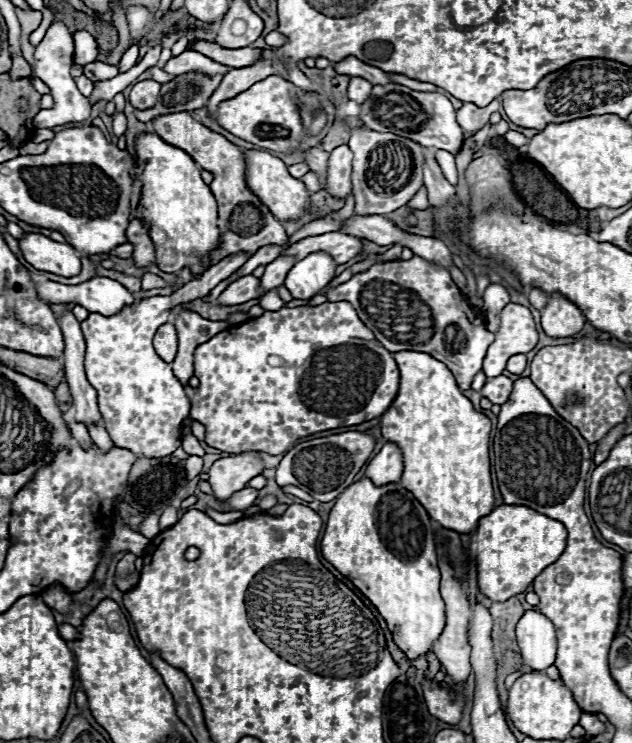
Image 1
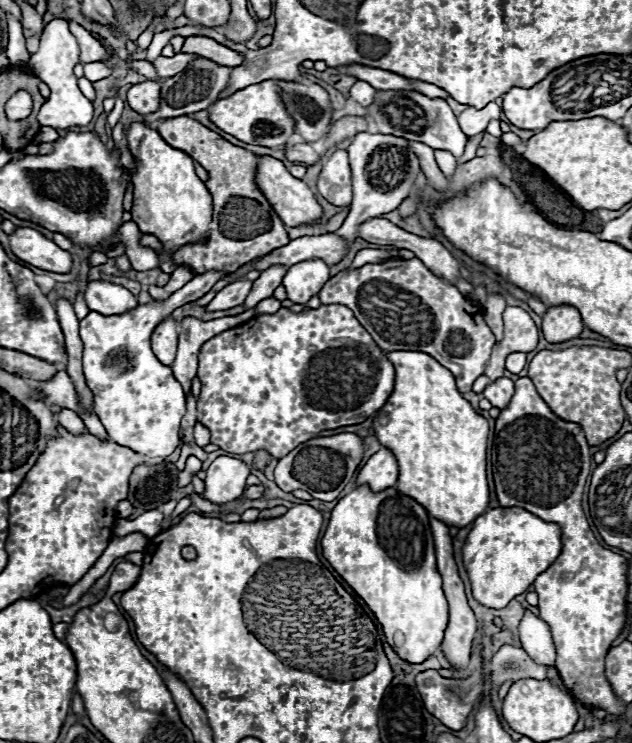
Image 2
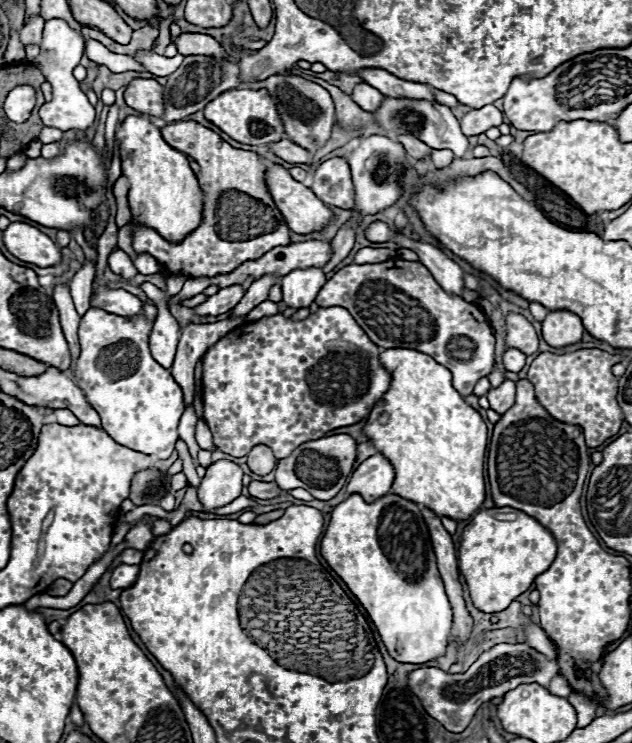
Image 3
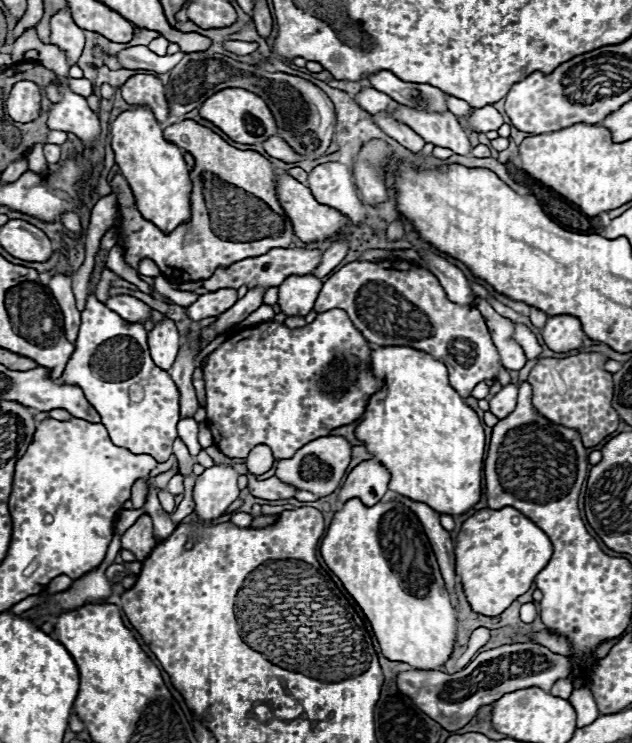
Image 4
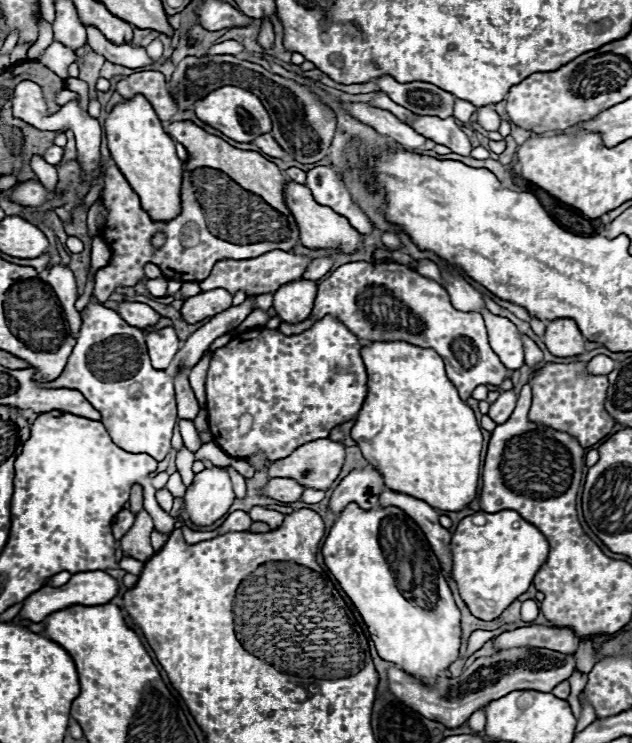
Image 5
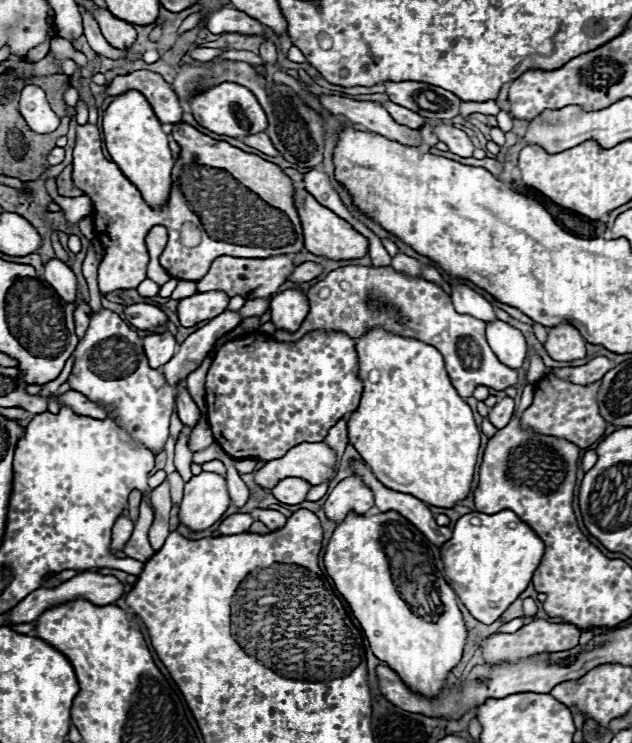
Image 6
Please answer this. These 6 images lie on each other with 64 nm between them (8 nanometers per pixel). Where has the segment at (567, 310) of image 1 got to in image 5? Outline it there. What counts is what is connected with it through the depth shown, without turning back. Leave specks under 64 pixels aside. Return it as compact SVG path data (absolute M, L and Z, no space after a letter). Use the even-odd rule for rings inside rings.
M570 318L552 320L544 332L544 344L554 356L578 356L584 352L586 338Z

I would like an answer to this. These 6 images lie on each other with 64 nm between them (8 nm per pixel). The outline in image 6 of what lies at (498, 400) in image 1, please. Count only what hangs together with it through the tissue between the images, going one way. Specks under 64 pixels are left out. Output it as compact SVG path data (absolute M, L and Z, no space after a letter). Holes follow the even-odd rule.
M510 396L502 398L496 406L490 408L488 420L490 420L496 428L504 428L504 426L510 422L510 418L512 418L514 406L516 406L516 404L514 404L514 398L510 398Z

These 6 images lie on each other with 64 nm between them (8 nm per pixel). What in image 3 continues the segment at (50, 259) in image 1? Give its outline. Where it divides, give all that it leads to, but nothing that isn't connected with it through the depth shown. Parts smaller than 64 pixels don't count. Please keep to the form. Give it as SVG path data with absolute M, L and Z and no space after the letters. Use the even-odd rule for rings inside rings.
M12 222L4 230L4 244L18 260L40 268L58 266L62 262L60 248L46 234L22 222Z

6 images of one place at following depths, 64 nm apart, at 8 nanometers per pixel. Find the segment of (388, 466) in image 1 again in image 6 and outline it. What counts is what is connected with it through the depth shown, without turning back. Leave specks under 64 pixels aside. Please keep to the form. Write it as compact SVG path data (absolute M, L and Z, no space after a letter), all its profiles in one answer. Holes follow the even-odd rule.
M350 476L350 478L344 478L330 492L324 504L324 510L330 520L340 522L350 510L358 514L366 514L372 506L374 506L372 490L364 484L364 480L360 480L360 476Z

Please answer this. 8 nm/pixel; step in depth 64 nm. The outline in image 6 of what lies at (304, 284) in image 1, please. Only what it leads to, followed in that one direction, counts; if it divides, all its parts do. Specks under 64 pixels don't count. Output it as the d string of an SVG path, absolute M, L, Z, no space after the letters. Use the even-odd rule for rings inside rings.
M288 288L274 294L270 312L276 328L284 328L288 332L298 330L308 314L308 292L302 288Z

